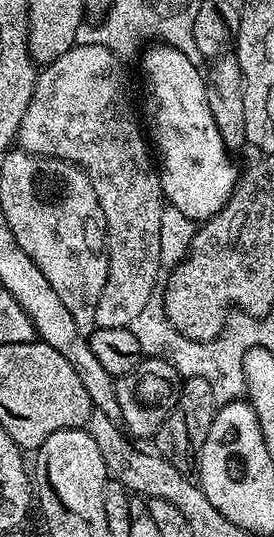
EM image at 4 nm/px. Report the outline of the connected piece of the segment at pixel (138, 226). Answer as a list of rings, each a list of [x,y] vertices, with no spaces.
[[[76,45],[71,50],[67,50],[67,54],[63,54],[63,58],[55,58],[55,62],[51,62],[50,64],[44,65],[38,71],[37,74],[37,85],[35,86],[35,90],[31,94],[31,102],[27,106],[27,114],[23,114],[23,122],[19,126],[19,130],[17,131],[17,139],[16,143],[20,145],[24,151],[30,152],[31,154],[35,154],[36,156],[54,156],[55,158],[59,158],[60,160],[66,160],[67,162],[71,162],[72,164],[80,164],[82,168],[85,169],[87,175],[89,175],[89,181],[95,186],[95,194],[99,198],[99,206],[103,206],[103,214],[105,215],[105,238],[107,241],[107,251],[109,253],[109,269],[107,270],[107,282],[103,286],[103,294],[99,294],[99,306],[95,306],[95,322],[97,323],[98,328],[128,328],[129,323],[135,319],[139,315],[139,310],[143,310],[143,306],[147,306],[147,302],[151,299],[154,299],[156,290],[159,288],[159,280],[157,284],[157,272],[160,273],[162,271],[161,266],[161,255],[159,254],[159,218],[161,217],[161,209],[163,207],[163,197],[161,195],[161,178],[159,175],[158,165],[155,163],[154,157],[153,160],[149,157],[149,148],[150,145],[147,143],[145,145],[145,140],[141,137],[141,124],[137,121],[137,112],[133,109],[133,96],[129,93],[129,80],[125,77],[125,68],[123,65],[122,57],[118,56],[116,53],[112,52],[111,49],[104,48],[102,45]]]

